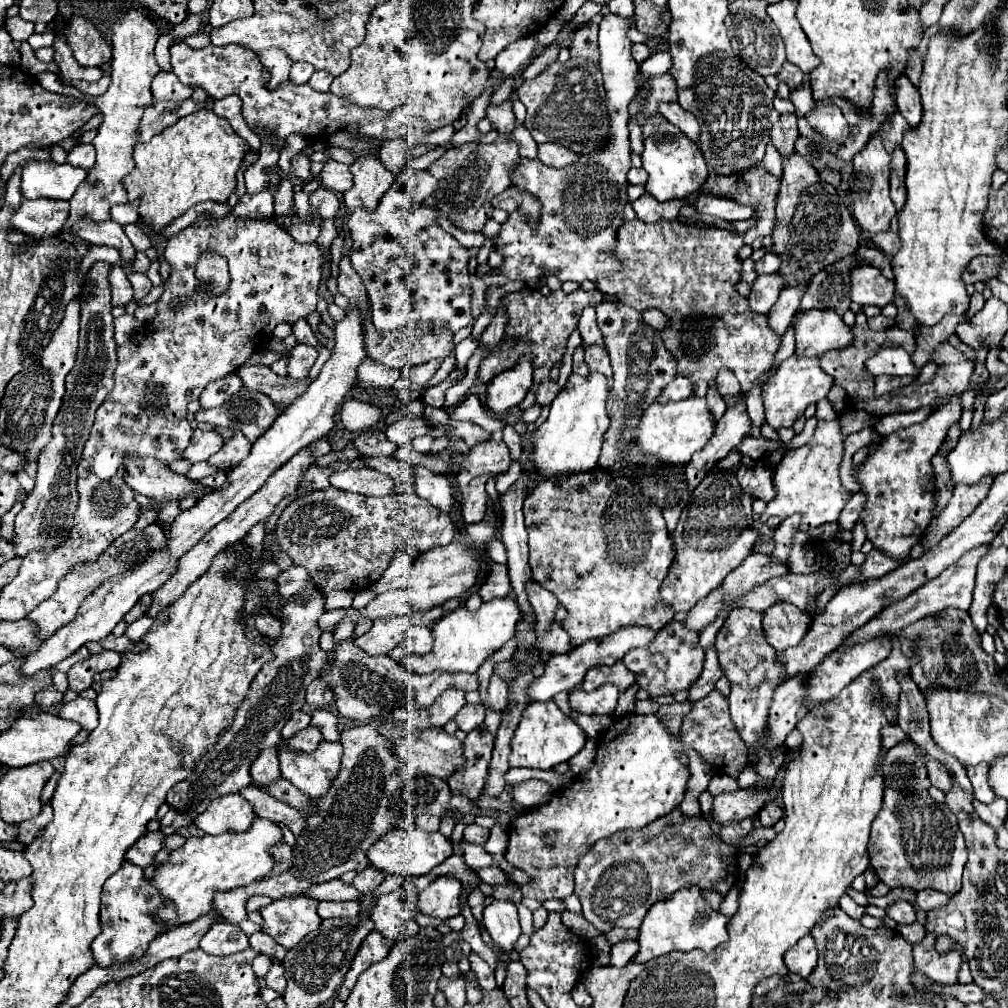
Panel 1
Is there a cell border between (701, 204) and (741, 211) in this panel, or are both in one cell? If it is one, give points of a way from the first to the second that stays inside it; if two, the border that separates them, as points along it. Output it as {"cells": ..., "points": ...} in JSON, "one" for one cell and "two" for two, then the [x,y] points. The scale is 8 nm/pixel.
{"cells":"one","points":[[708,201]]}

